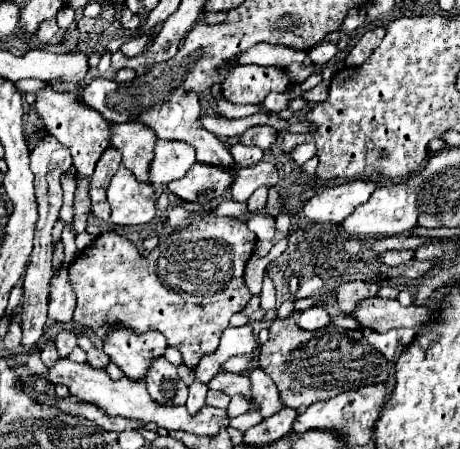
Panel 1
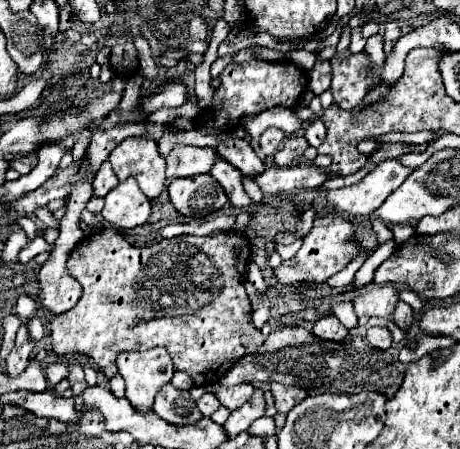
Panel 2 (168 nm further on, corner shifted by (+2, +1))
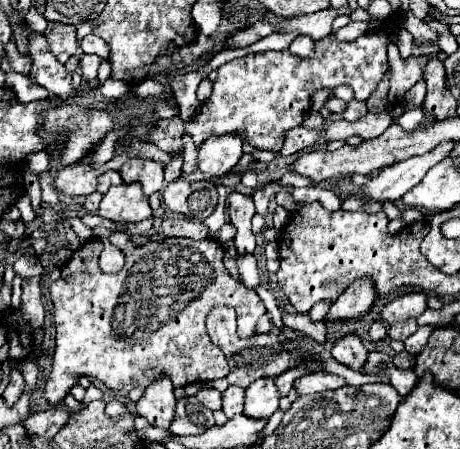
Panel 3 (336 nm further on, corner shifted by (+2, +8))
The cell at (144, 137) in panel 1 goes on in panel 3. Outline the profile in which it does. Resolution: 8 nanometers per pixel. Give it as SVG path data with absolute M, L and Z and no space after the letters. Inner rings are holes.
M128 158L120 168L124 182L140 182L142 190L150 196L164 188L164 164L146 158Z

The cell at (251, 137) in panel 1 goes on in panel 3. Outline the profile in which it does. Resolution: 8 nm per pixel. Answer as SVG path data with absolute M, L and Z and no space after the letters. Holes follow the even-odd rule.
M292 128L284 134L284 140L282 140L282 146L280 146L280 154L282 156L290 156L290 154L296 154L298 150L304 150L312 144L316 144L320 136L320 130L306 130L306 128Z

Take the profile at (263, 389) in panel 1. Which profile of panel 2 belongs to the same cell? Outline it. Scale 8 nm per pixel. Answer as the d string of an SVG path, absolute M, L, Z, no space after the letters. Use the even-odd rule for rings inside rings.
M272 383L272 393L276 399L276 409L280 413L288 413L294 405L298 405L300 401L304 401L308 397L308 391L304 391L302 387L284 387L280 383Z

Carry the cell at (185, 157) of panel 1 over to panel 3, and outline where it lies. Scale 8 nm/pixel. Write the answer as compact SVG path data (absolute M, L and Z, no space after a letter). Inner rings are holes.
M238 134L212 136L198 148L198 170L216 178L224 176L236 166L242 152Z

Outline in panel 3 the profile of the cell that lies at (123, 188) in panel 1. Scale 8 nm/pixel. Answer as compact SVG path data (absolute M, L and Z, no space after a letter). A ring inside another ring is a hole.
M138 182L112 186L102 202L98 214L102 218L114 222L142 222L152 216L152 208L148 204L148 196L142 192Z

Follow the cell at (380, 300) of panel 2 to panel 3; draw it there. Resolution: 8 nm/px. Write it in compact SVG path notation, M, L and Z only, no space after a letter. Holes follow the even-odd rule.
M408 292L402 296L396 296L388 300L382 306L382 318L392 324L396 320L406 320L406 318L416 318L426 310L426 294L424 292Z

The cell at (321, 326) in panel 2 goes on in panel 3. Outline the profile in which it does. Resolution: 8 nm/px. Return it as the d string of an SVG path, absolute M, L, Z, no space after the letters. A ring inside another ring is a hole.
M346 334L332 342L332 356L340 364L350 366L352 370L362 370L362 366L366 364L368 350L362 346L362 340L356 334Z

